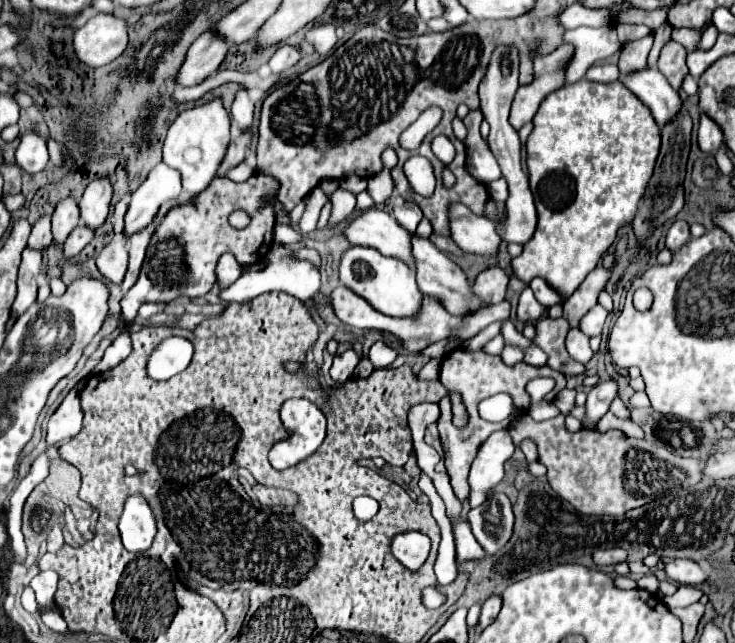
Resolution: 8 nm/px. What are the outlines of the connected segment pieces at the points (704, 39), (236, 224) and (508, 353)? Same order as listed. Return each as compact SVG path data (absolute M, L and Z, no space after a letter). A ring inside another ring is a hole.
M709 25L706 29L703 30L702 36L700 38L699 42L702 42L701 44L698 43L697 48L703 50L710 49L716 42L718 36L718 30L714 25Z
M234 211L229 217L229 223L236 229L245 228L250 222L250 217L243 211Z
M505 345L503 347L503 351L501 351L501 359L507 363L507 365L515 365L515 363L519 363L519 361L523 361L523 357L525 357L525 353L519 349L519 347L511 347L511 345Z

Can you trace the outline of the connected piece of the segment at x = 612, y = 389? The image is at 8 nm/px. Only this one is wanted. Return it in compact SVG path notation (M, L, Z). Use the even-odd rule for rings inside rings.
M605 381L595 385L589 395L587 395L587 403L585 403L585 419L581 421L583 427L587 431L595 431L597 429L597 421L607 413L611 401L617 397L617 383Z

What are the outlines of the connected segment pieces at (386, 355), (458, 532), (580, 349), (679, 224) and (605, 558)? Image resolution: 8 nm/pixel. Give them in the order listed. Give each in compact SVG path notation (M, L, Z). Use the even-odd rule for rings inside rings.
M377 341L377 343L371 345L367 357L369 357L369 361L373 363L375 369L383 369L383 367L389 367L399 357L399 351L385 345L383 341Z
M459 523L455 527L455 547L457 547L457 559L467 561L467 559L479 559L483 557L483 547L477 543L473 537L471 529L467 523Z
M570 328L566 337L565 345L569 355L584 365L594 356L594 352L589 346L589 340L590 338L578 328Z
M675 221L667 233L667 247L677 251L689 239L689 225L685 221Z
M603 549L603 551L595 551L593 553L593 561L595 565L615 565L615 563L621 563L625 561L627 553L623 549Z

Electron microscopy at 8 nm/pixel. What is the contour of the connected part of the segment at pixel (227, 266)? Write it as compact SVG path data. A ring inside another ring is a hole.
M227 253L219 259L215 271L217 271L219 287L229 287L241 275L241 265L237 263L237 259L231 253Z

